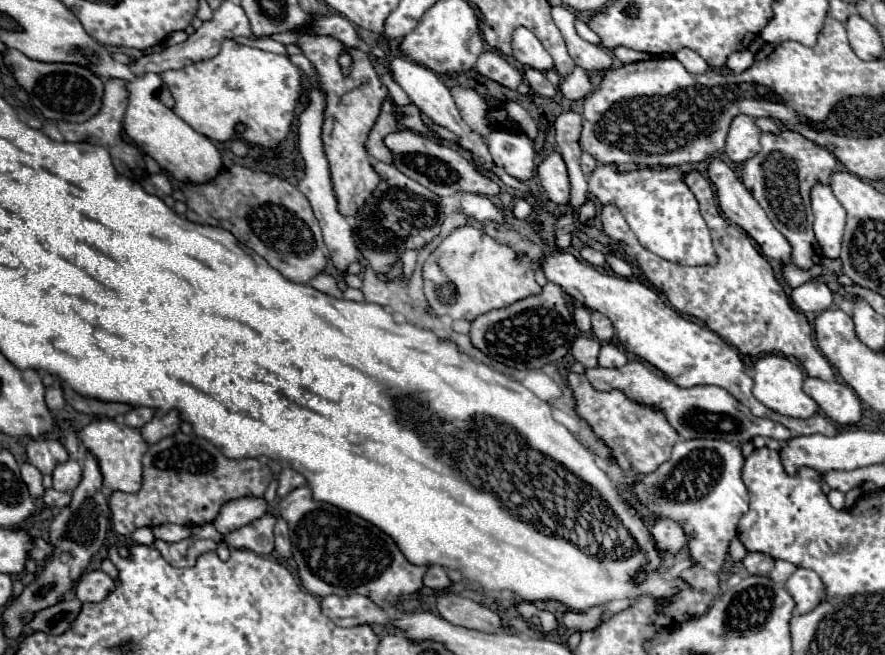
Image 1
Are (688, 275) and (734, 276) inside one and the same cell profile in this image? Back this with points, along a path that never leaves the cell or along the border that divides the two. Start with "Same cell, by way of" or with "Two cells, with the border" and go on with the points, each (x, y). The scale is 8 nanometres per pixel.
Same cell, by way of (710, 286)

